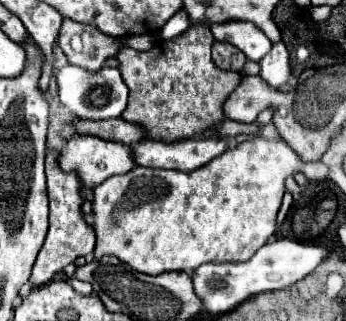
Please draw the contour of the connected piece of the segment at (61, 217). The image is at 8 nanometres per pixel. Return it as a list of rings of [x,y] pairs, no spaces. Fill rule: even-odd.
[[[48,151],[46,153],[46,185],[48,185],[48,199],[50,199],[50,229],[44,241],[44,247],[40,249],[40,255],[34,263],[32,275],[30,275],[30,287],[36,289],[40,285],[46,285],[52,281],[52,277],[62,271],[66,265],[74,263],[78,257],[86,257],[94,249],[94,231],[84,221],[80,205],[80,181],[76,173],[62,173],[58,167],[58,153]]]

